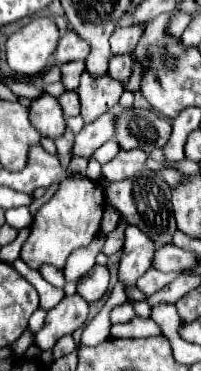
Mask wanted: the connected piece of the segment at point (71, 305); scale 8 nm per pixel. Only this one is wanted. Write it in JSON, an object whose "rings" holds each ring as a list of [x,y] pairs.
{"rings":[[[78,293],[66,295],[56,307],[52,307],[46,313],[42,329],[34,335],[34,345],[38,345],[42,351],[52,349],[54,343],[68,333],[74,333],[78,327],[82,327],[88,319],[88,301],[84,301]]]}

